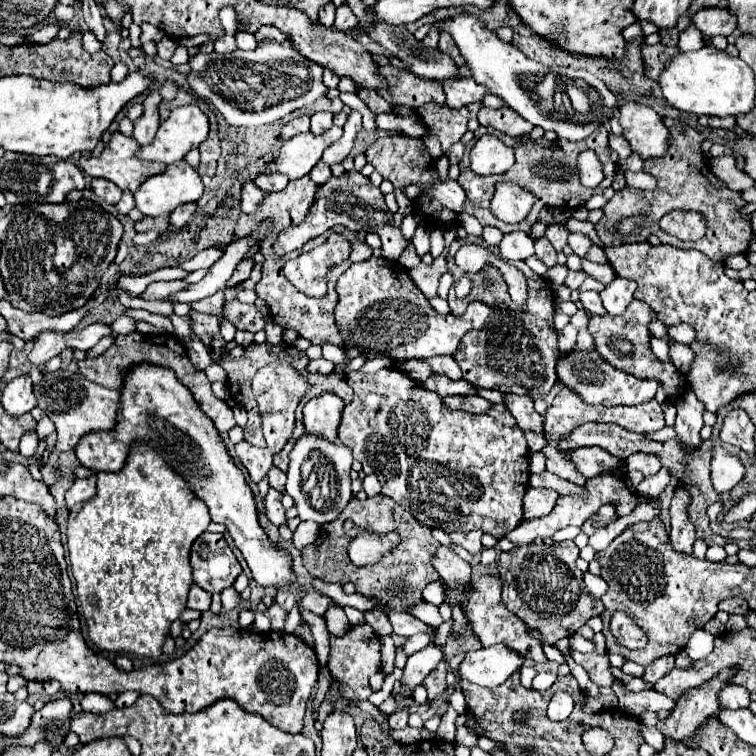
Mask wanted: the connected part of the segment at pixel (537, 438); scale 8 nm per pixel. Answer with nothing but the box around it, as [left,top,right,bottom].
[527,432,547,454]

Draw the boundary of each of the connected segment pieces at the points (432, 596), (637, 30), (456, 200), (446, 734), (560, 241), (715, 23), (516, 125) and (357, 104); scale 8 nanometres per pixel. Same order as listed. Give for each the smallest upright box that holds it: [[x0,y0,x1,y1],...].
[[423,582,443,606],[621,22,643,44],[433,180,465,214],[436,702,458,742],[543,224,569,252],[691,8,735,38],[477,106,533,138],[339,94,377,132]]

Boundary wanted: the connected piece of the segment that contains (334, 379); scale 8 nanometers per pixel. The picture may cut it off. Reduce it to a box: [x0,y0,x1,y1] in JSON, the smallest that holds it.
[315,372,353,404]

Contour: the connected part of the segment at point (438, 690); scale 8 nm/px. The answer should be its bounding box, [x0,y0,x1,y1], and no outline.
[423,658,447,700]

